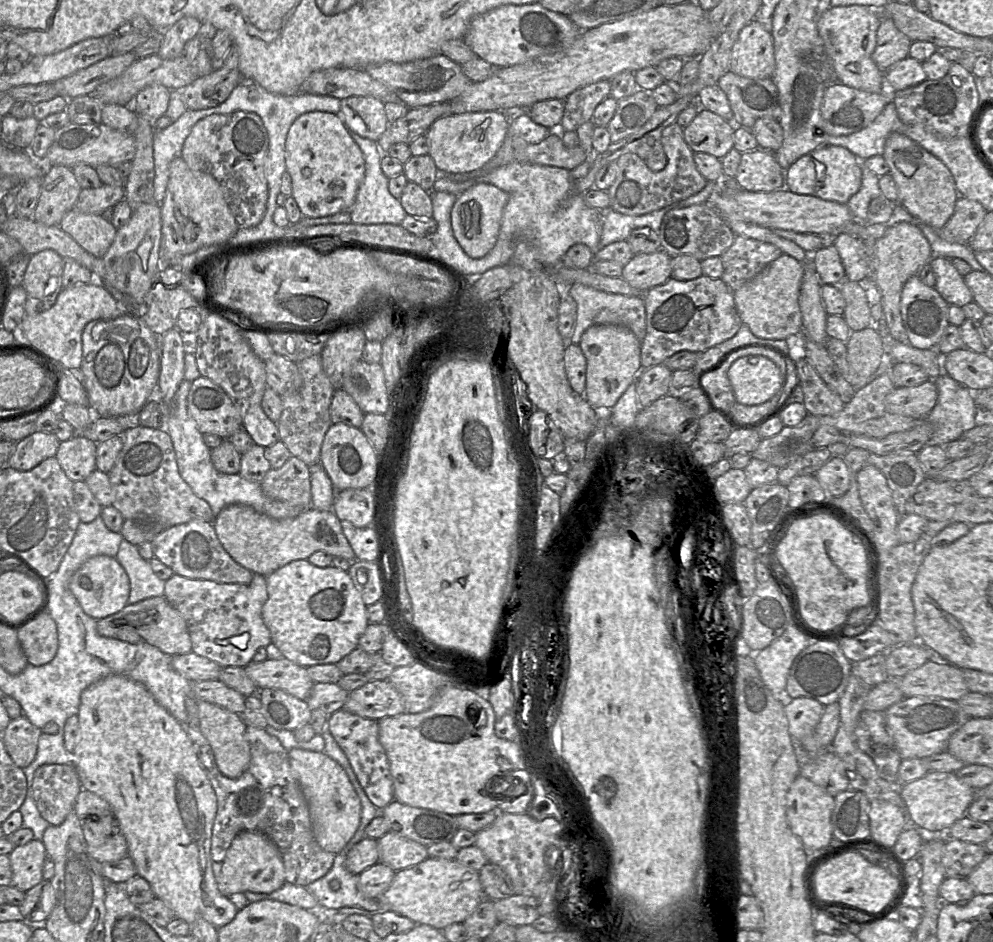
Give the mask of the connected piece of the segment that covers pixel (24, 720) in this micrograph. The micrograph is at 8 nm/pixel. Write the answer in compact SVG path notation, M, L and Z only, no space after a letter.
M26 716L11 719L1 738L16 766L25 769L33 762L38 750L39 730Z

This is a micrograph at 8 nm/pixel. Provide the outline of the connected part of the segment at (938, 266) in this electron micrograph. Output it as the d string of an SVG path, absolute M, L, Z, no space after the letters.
M945 257L932 258L930 266L935 274L935 289L949 305L963 307L973 301L964 276Z

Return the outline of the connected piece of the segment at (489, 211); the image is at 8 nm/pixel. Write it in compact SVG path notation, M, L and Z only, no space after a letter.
M478 183L456 198L451 210L451 227L457 242L469 257L482 258L495 246L508 199L505 191L488 183Z

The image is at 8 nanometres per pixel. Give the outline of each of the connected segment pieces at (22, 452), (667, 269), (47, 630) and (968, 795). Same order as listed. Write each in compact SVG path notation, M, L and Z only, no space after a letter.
M36 431L16 442L7 466L28 471L43 460L56 455L60 441L54 432Z
M662 248L654 253L635 254L623 266L622 278L639 291L647 292L671 278L672 257Z
M48 610L17 631L28 664L42 666L53 660L58 649L58 633Z
M928 771L922 778L899 785L898 788L909 824L927 831L946 832L966 815L969 805L976 798L976 790L960 781L953 772Z

